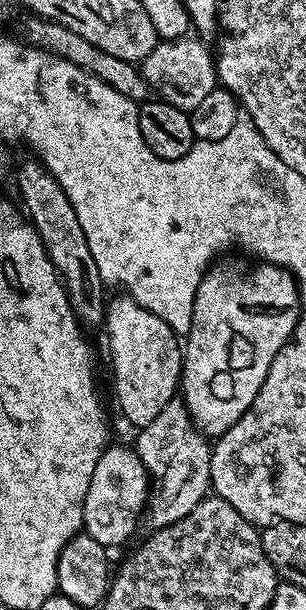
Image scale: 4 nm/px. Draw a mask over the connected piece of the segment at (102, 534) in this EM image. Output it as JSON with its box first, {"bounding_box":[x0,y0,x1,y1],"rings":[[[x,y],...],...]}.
{"bounding_box":[83,444,149,547],"rings":[[[108,444],[104,449],[101,459],[97,459],[97,467],[93,467],[93,479],[89,479],[89,491],[85,495],[85,507],[83,508],[83,529],[97,543],[114,547],[123,544],[135,529],[135,524],[140,524],[141,514],[144,512],[149,496],[149,478],[147,469],[141,463],[141,459],[135,454],[134,448],[123,445]]]}

